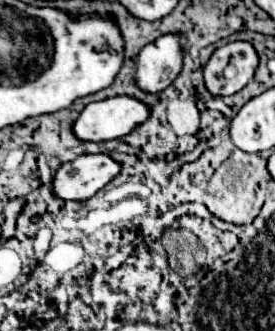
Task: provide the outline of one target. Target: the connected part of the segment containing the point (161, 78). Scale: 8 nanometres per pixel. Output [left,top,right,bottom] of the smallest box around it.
[137,34,183,92]

